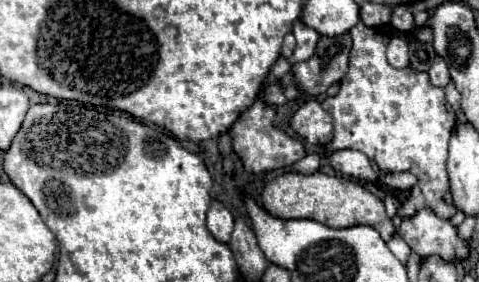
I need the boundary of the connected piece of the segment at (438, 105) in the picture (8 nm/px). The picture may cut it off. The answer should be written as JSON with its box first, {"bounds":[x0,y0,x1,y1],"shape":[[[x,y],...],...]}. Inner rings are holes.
{"bounds":[323,24,455,220],"shape":[[[357,24],[351,28],[353,36],[353,48],[349,58],[349,72],[341,80],[341,90],[333,98],[323,100],[323,108],[333,116],[333,140],[325,146],[325,154],[333,154],[337,150],[359,150],[363,152],[371,162],[375,162],[383,172],[411,172],[417,176],[417,184],[409,190],[407,202],[399,206],[397,214],[401,218],[411,218],[415,212],[427,208],[435,212],[439,218],[447,220],[455,214],[455,208],[451,208],[445,202],[445,192],[449,190],[447,180],[447,146],[451,138],[451,130],[455,126],[455,114],[451,106],[445,100],[445,92],[441,88],[433,88],[429,84],[427,72],[415,72],[413,68],[397,70],[389,66],[385,58],[385,44],[377,30]]]}

